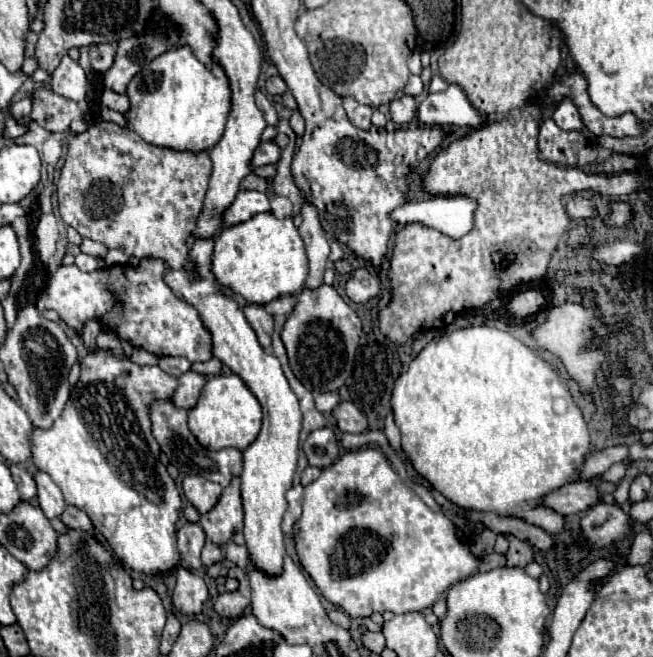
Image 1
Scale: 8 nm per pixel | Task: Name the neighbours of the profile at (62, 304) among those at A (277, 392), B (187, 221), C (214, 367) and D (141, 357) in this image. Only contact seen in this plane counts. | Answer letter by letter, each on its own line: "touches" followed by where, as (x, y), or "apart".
A: touches (192, 307)
B: touches (153, 258)
C: touches (203, 361)
D: touches (147, 351)

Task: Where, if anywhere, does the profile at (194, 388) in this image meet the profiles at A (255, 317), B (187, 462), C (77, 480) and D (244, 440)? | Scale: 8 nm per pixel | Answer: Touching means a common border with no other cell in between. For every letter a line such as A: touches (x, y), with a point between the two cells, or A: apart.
A: apart
B: touches (177, 407)
C: touches (175, 389)
D: touches (199, 395)

